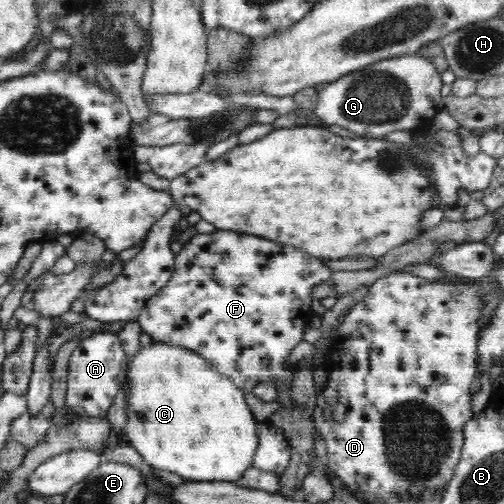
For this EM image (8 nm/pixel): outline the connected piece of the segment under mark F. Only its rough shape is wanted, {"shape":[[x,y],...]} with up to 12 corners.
{"shape":[[196,233],[135,318],[245,394],[280,382],[332,269]]}

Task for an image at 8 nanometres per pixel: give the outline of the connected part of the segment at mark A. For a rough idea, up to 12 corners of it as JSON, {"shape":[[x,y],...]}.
{"shape":[[116,333],[80,341],[66,405],[105,419],[129,358]]}

